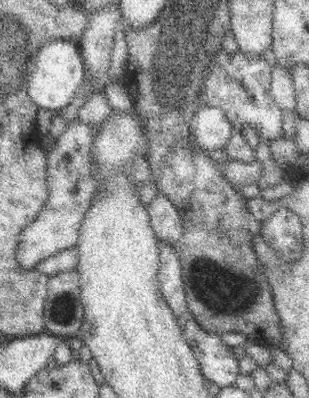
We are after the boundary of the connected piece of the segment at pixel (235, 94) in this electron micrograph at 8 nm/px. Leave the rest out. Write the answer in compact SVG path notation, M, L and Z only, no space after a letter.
M218 52L212 62L210 76L206 76L207 94L202 98L202 106L218 106L226 111L232 128L242 132L247 126L256 125L260 137L267 141L283 137L284 117L282 109L272 100L270 93L272 63L259 58L248 58L238 52L231 57Z

